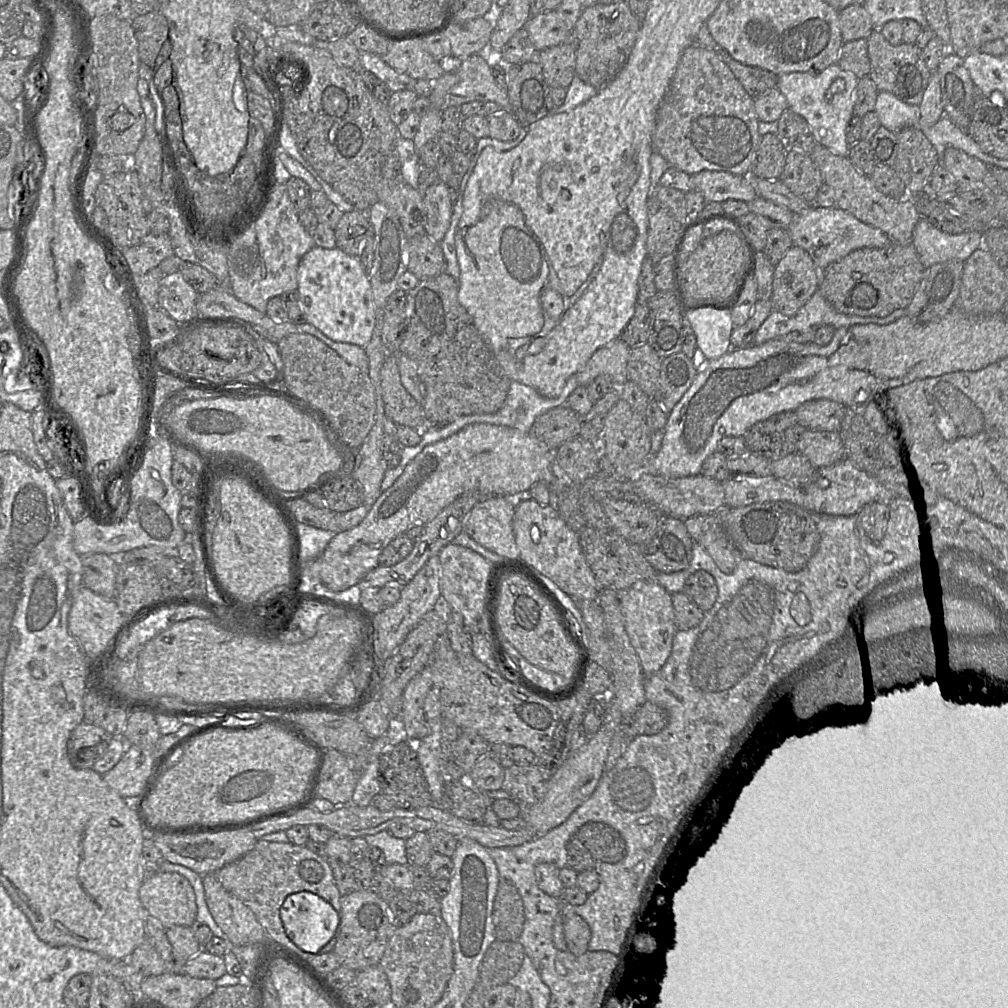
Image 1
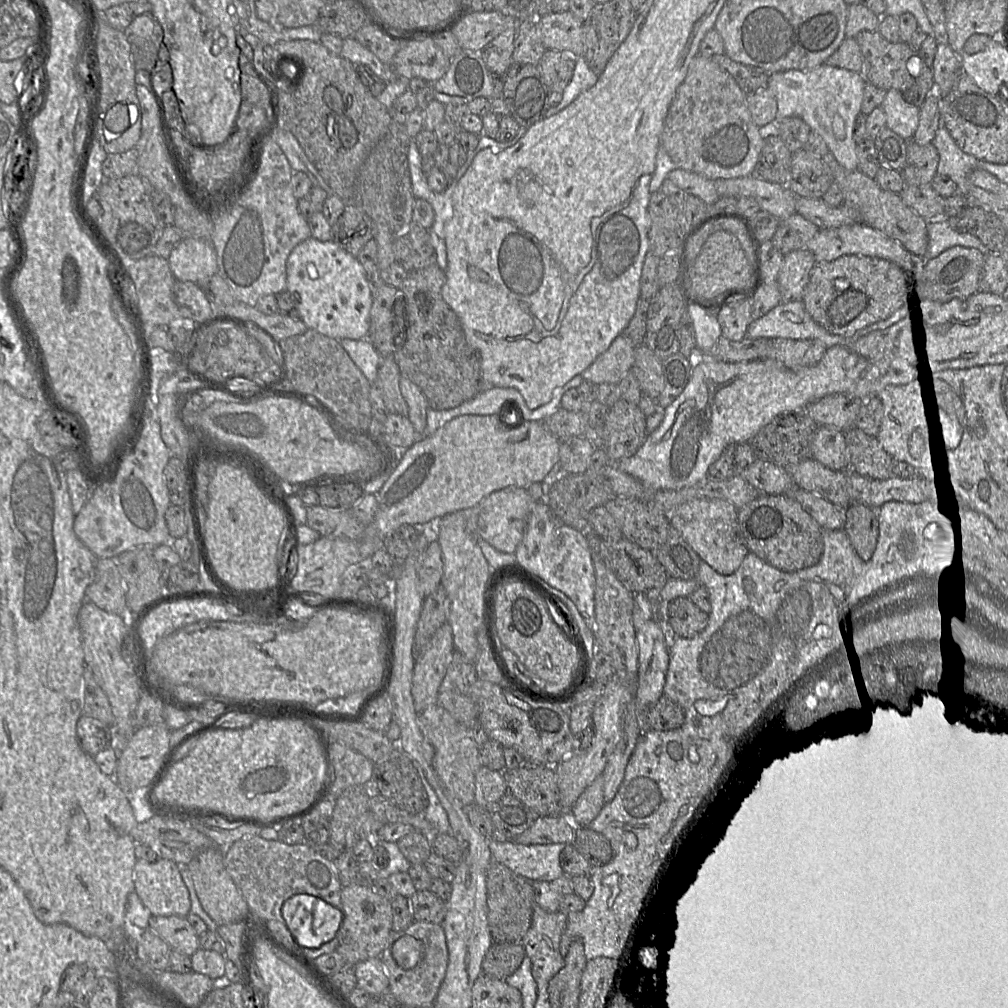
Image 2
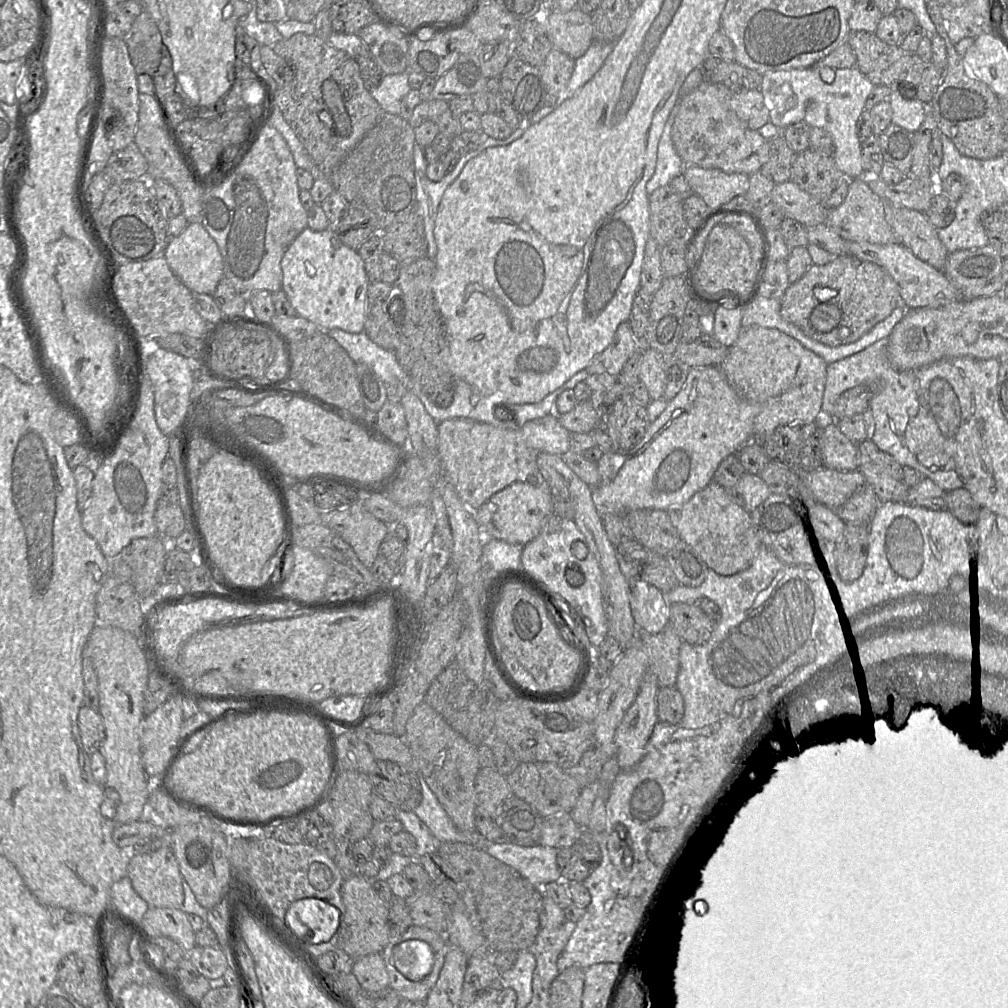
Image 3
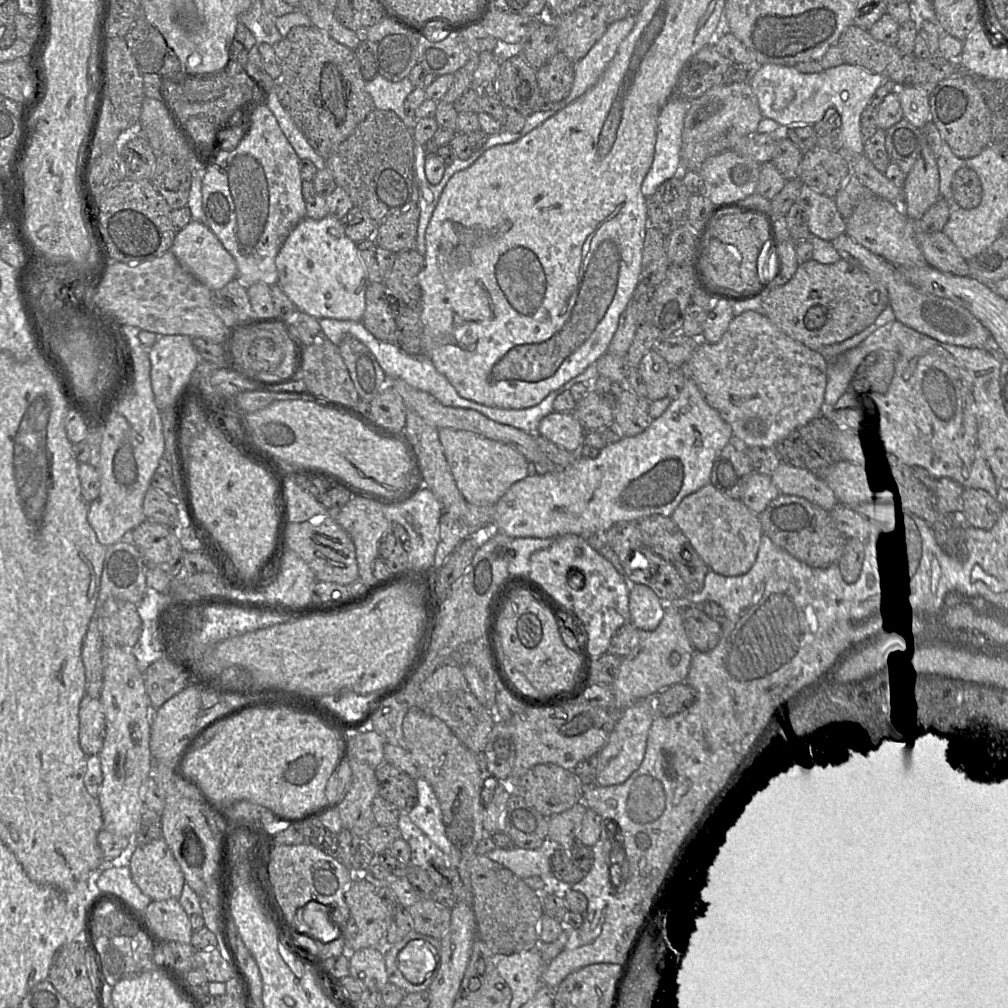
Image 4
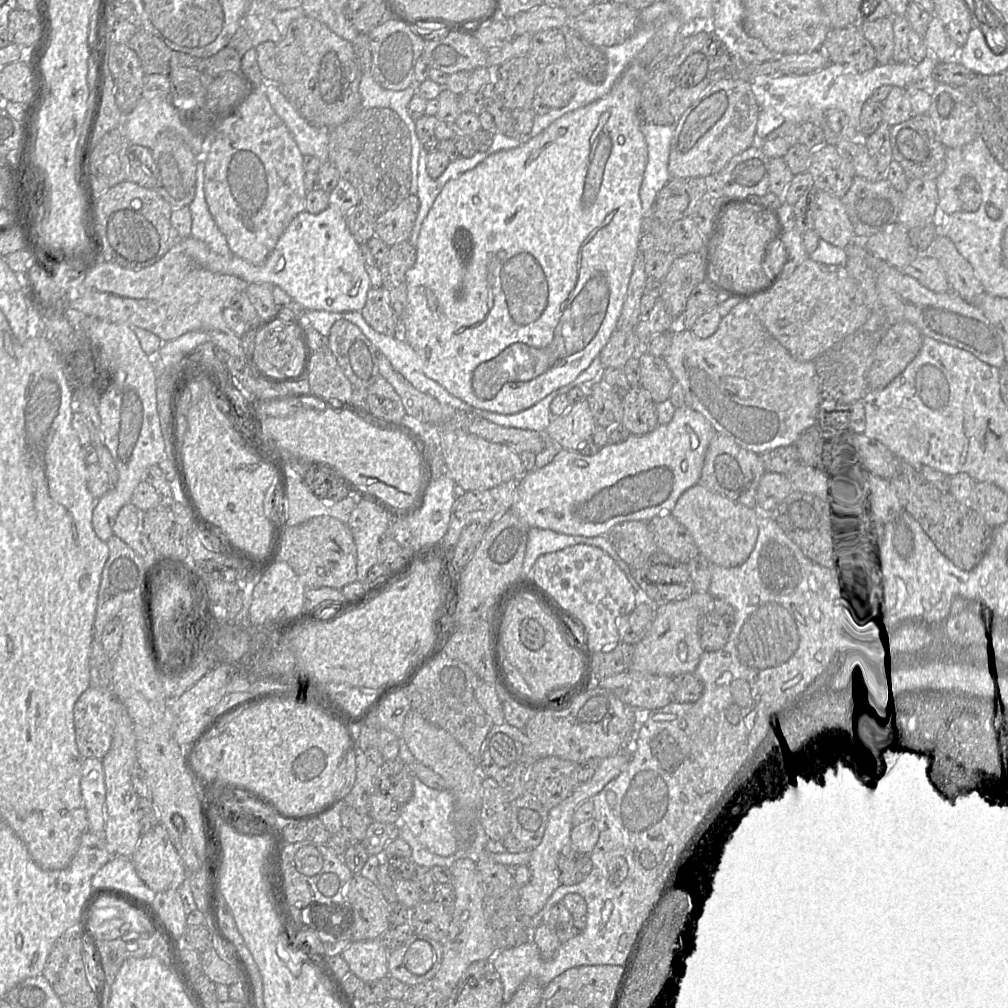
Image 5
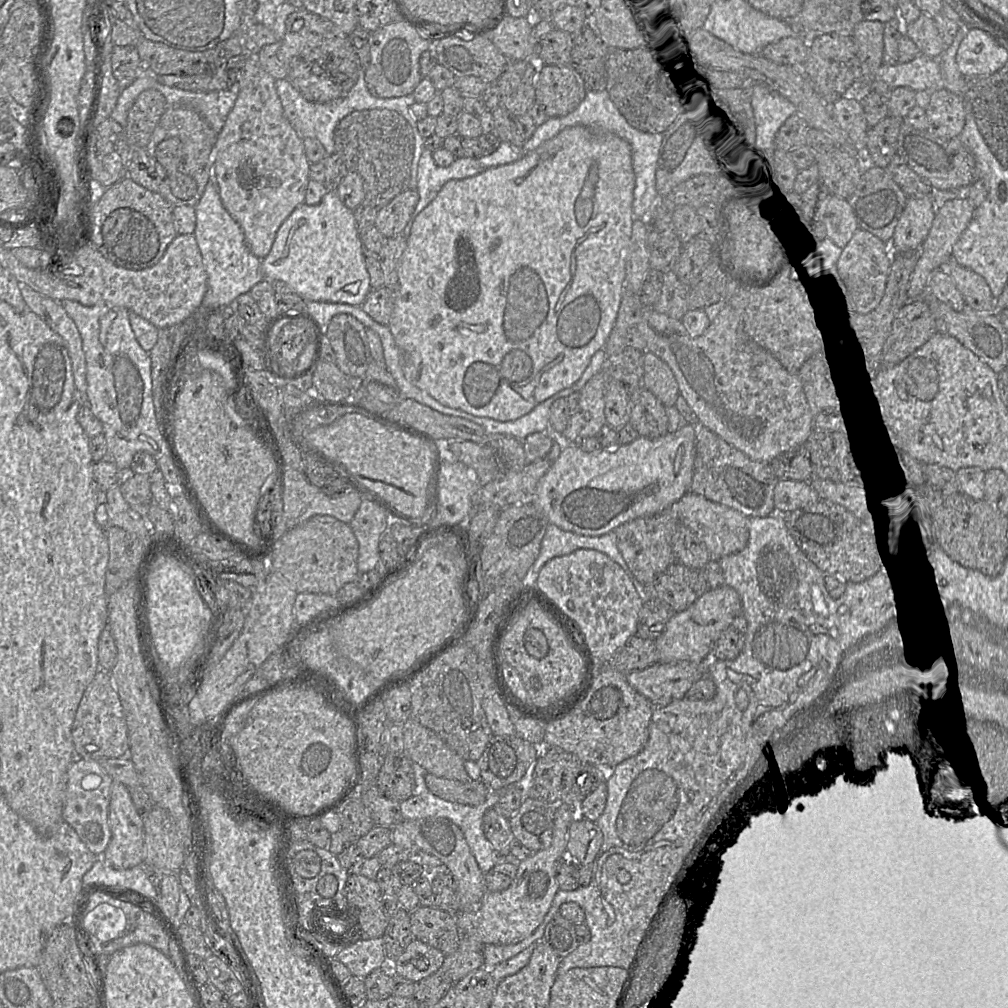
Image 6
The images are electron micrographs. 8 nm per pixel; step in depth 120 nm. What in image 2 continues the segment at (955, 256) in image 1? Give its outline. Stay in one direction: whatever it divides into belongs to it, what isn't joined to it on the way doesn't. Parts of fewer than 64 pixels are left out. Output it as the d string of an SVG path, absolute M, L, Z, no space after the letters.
M939 218L928 223L928 247L925 259L938 257L942 252L954 246L984 250L979 238L972 234L955 230L947 218Z

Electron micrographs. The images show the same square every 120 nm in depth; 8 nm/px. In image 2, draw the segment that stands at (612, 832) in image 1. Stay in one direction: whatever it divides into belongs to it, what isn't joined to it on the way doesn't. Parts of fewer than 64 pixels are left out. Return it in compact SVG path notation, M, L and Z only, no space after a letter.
M575 827L572 844L590 863L591 867L599 867L614 857L610 842L601 834L589 827Z

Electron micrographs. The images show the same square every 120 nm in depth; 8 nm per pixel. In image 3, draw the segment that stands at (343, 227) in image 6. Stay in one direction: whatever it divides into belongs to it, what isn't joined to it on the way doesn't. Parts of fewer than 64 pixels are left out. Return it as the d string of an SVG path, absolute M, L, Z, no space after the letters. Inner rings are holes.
M190 221L180 235L170 238L162 255L173 273L191 292L212 295L224 277L223 259L218 245L198 221ZM306 227L289 245L280 265L283 272L282 289L298 316L313 322L324 331L364 331L370 281L358 252L345 246L333 227L323 231Z

